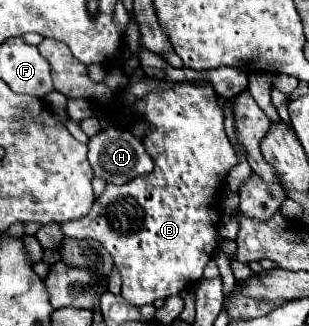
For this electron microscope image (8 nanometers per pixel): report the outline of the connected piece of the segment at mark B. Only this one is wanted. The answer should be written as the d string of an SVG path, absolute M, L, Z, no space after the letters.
M43 39L43 43L37 49L51 65L55 91L71 99L89 101L91 105L101 109L99 113L103 117L113 117L127 123L149 123L149 131L143 137L143 145L155 163L151 173L139 175L127 185L107 185L103 195L95 199L91 211L83 219L75 219L71 223L61 225L63 233L75 239L95 239L111 253L123 279L121 297L135 307L143 307L147 303L153 303L155 299L177 295L183 289L195 285L203 277L205 265L217 251L217 225L222 215L222 206L217 206L221 198L217 197L223 192L227 173L239 163L239 155L235 153L233 145L229 143L223 131L223 111L219 107L213 87L195 86L187 82L175 84L169 90L159 93L147 93L141 99L129 93L115 93L105 83L91 81L87 75L87 67L81 61L77 61L71 55L69 47L61 41Z

